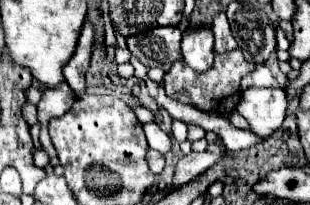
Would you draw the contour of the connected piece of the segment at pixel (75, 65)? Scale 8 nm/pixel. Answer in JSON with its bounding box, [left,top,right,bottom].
[63,22,93,92]

